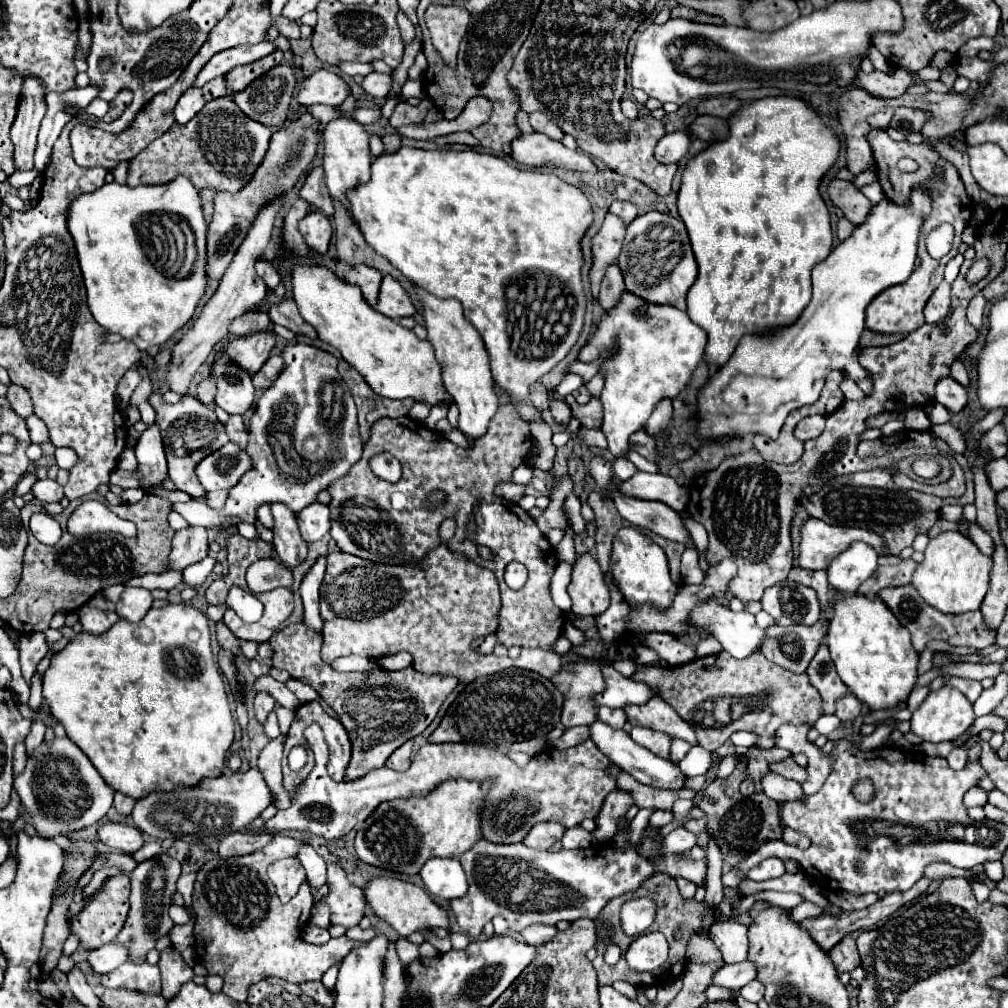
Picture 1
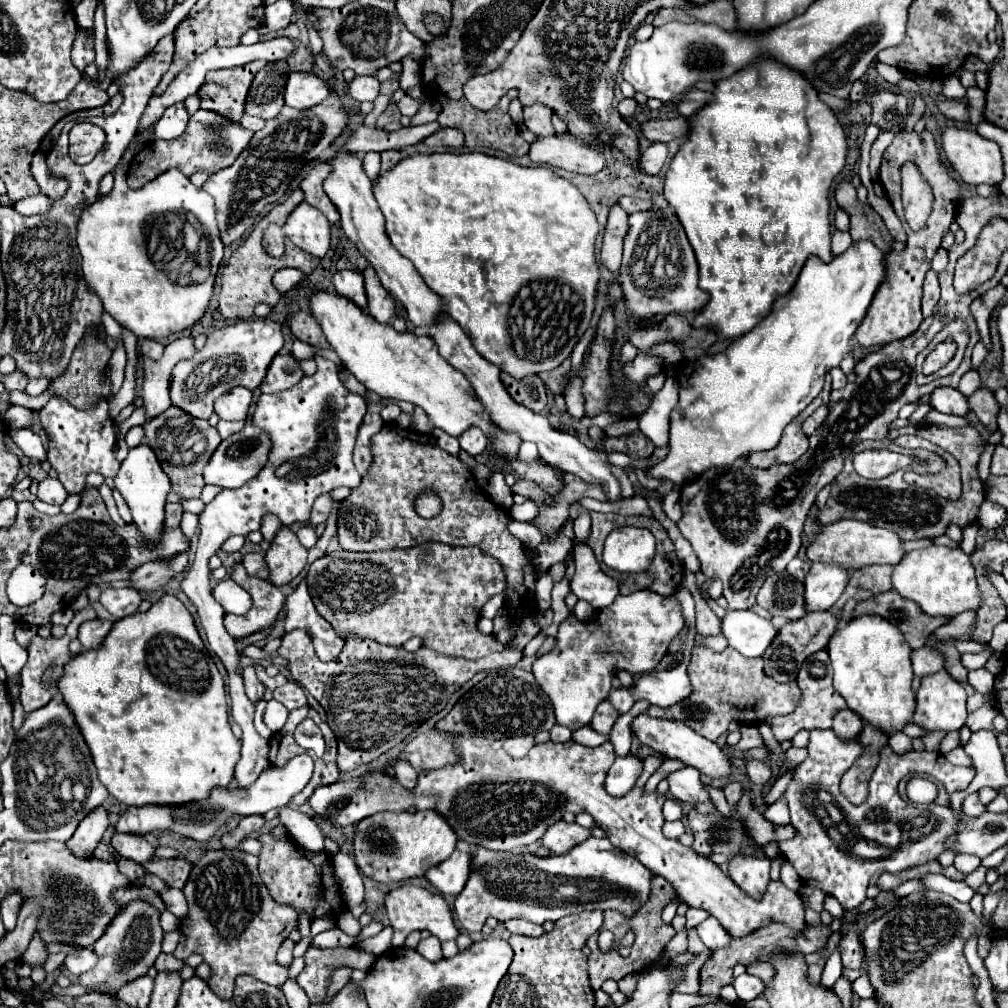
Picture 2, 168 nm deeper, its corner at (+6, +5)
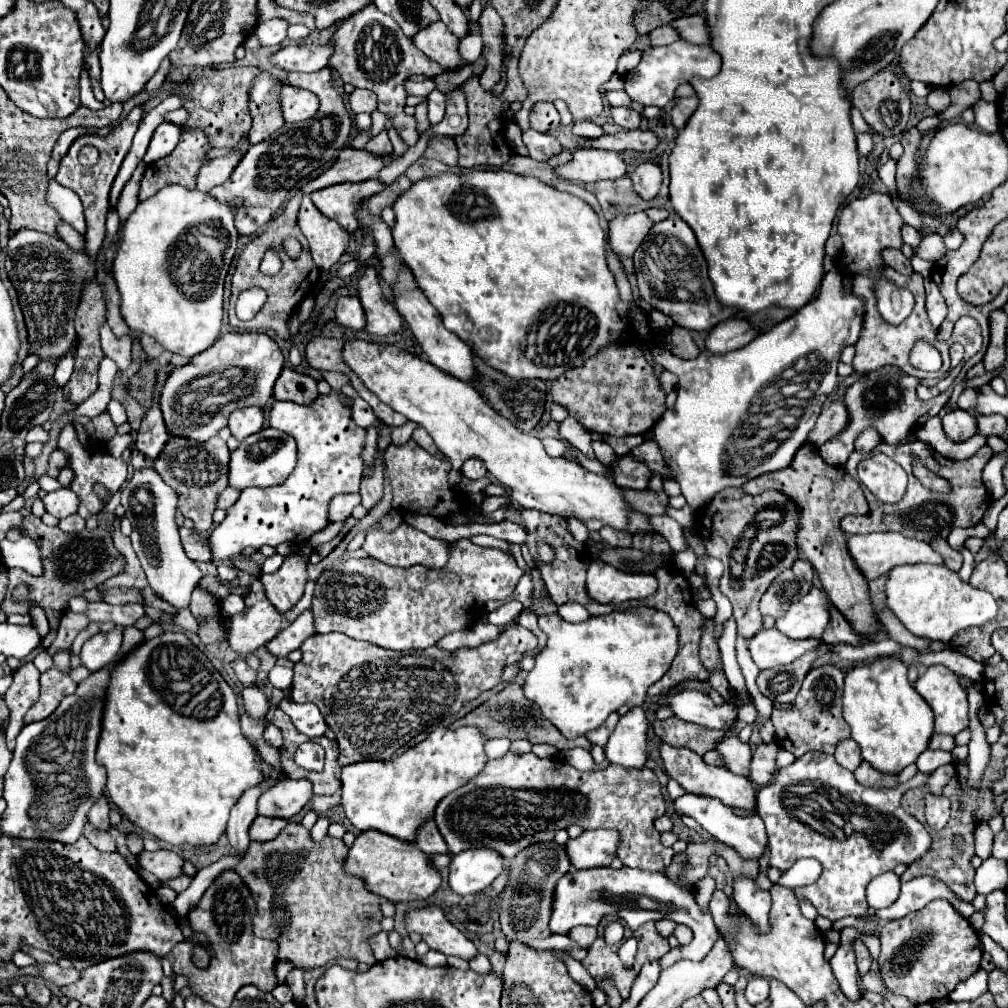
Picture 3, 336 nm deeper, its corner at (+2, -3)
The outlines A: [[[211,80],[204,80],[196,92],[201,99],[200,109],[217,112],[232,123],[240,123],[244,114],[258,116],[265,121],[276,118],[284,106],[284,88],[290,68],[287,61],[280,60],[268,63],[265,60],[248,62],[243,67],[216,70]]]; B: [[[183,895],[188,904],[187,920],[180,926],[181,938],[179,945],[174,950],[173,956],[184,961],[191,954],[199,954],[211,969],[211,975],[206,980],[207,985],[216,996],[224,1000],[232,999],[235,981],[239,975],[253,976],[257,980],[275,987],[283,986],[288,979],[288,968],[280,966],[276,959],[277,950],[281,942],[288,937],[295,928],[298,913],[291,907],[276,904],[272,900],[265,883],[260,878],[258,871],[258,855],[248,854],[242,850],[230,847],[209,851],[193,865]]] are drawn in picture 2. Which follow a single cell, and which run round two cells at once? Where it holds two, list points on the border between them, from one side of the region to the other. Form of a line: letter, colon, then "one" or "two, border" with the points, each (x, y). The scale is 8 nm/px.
A: two, border (268, 63), (251, 81), (245, 99), (244, 113)
B: one

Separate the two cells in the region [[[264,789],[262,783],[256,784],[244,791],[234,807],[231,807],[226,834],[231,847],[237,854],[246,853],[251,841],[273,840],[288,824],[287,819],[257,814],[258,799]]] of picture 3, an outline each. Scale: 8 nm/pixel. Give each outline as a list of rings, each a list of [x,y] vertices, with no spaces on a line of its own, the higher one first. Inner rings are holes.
[[[262,783],[256,784],[244,791],[234,807],[231,807],[230,817],[226,824],[226,834],[231,847],[237,854],[246,853],[250,845],[248,830],[255,817],[258,816],[257,803],[264,789]]]
[[[256,816],[248,830],[251,841],[266,842],[273,840],[286,828],[287,819],[279,817]]]

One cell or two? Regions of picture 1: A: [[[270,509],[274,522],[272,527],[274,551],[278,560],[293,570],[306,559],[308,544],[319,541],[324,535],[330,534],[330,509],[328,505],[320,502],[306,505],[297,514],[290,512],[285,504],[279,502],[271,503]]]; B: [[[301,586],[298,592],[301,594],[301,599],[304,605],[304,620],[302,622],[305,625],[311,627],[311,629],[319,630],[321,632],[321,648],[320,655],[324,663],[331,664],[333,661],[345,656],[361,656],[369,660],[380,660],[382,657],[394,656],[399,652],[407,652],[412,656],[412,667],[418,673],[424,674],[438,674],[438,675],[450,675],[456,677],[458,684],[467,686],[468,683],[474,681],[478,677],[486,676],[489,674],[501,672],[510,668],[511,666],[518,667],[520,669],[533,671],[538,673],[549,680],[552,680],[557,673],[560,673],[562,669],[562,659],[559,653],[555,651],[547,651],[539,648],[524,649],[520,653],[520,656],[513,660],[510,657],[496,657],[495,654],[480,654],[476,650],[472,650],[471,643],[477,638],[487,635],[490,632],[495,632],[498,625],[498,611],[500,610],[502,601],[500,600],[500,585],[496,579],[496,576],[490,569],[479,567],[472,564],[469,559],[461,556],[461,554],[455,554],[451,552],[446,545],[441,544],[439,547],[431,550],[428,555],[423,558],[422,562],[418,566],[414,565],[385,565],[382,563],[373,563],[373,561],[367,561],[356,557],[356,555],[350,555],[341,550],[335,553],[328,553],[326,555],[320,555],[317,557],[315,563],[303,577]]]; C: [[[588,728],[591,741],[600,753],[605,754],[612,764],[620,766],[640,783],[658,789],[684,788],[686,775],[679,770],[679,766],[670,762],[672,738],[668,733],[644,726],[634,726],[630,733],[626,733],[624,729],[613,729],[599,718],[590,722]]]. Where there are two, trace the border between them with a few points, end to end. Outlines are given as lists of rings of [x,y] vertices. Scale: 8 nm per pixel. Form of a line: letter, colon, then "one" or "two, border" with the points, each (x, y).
A: two, border (296, 514), (294, 517), (300, 536), (308, 543)
B: two, border (326, 556), (324, 577), (319, 587), (321, 632)
C: two, border (630, 733), (629, 735), (638, 744), (669, 761)

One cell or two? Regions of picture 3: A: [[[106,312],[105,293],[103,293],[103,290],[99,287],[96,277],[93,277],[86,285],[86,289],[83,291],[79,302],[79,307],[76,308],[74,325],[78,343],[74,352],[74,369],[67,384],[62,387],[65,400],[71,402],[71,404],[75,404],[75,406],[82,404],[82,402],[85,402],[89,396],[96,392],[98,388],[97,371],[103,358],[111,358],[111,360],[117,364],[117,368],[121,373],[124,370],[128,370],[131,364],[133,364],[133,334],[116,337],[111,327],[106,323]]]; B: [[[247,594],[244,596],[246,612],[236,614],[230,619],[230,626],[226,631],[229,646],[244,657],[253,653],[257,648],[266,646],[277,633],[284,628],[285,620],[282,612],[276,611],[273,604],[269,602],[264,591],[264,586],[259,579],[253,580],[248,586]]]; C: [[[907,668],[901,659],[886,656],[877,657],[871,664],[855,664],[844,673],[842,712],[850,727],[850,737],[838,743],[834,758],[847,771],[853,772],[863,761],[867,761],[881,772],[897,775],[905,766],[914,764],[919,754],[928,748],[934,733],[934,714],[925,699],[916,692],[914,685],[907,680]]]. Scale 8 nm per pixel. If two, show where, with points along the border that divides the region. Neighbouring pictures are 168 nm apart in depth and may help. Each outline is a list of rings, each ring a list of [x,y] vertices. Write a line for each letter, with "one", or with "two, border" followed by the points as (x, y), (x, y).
A: two, border (105, 323), (99, 328), (99, 344), (106, 356)
B: one
C: two, border (849, 737), (859, 746), (863, 760)

